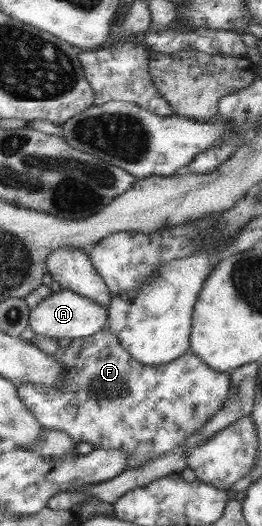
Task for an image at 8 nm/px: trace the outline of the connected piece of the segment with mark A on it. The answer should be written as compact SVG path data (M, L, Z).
M61 289L59 292L52 292L45 299L42 299L29 313L28 324L31 325L31 329L35 335L45 335L45 337L51 337L51 339L67 339L76 340L81 337L89 337L97 331L101 331L104 328L107 321L107 307L97 304L73 292L73 290Z

